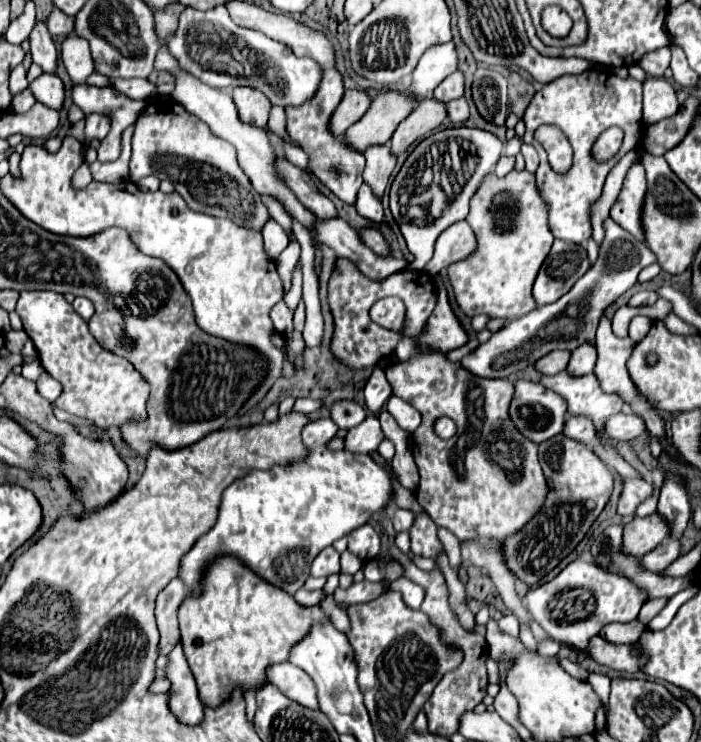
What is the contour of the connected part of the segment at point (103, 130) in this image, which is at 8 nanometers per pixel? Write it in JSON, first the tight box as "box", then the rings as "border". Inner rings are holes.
{"box":[84,115,110,149],"border":[[[88,115],[86,117],[86,127],[84,127],[84,149],[90,149],[92,139],[104,139],[110,131],[110,121],[104,115]]]}

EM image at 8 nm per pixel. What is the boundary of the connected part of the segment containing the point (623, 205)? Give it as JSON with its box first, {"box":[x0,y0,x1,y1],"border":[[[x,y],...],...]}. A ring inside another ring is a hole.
{"box":[610,163,646,241],"border":[[[634,163],[624,179],[624,187],[610,209],[610,217],[642,241],[642,197],[646,197],[646,179],[642,163]]]}

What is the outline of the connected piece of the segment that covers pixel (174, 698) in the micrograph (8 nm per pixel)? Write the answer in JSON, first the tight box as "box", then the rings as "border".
{"box":[164,643,204,725],"border":[[[178,643],[178,647],[170,651],[164,675],[170,681],[170,711],[178,717],[178,721],[182,721],[182,725],[200,725],[204,717],[204,707],[198,699],[196,681],[184,659],[182,643]]]}

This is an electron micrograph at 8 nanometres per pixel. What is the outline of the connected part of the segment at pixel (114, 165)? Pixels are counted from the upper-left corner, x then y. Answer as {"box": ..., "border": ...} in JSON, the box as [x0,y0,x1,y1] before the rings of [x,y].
{"box":[90,123,135,183],"border":[[[135,123],[126,128],[122,134],[122,155],[114,162],[102,163],[98,160],[90,165],[93,180],[106,183],[120,183],[129,177],[129,161],[131,157],[131,138]]]}

